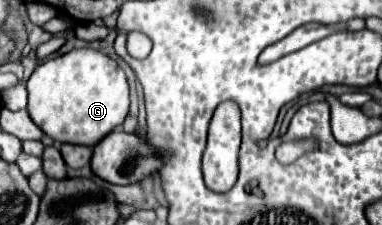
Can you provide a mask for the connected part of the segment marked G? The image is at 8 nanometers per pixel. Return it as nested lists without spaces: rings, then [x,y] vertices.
[[[95,48],[71,50],[37,64],[27,80],[29,114],[53,140],[95,146],[129,114],[129,82],[119,64]]]

